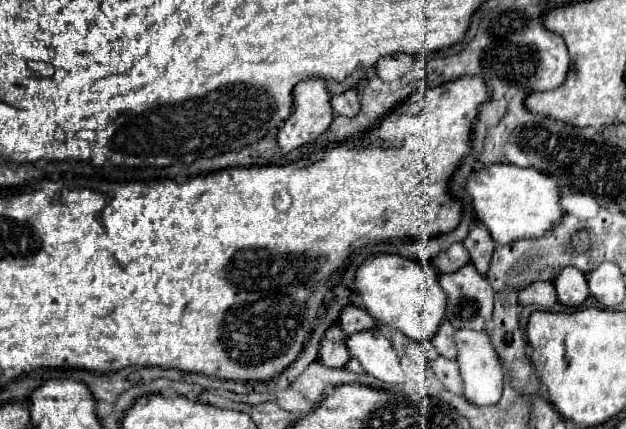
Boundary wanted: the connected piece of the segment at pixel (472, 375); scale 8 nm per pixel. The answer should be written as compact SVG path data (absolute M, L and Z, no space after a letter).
M457 330L455 332L455 342L459 348L459 368L461 368L461 376L463 376L463 392L465 398L477 406L489 406L489 404L497 404L503 392L503 368L501 368L501 360L497 350L491 344L491 338L485 330L477 332L477 330Z

